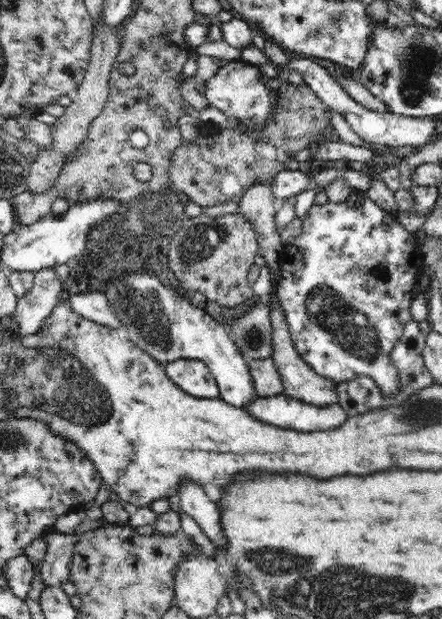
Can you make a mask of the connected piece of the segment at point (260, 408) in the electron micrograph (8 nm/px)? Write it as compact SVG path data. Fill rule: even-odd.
M285 392L275 396L258 397L244 408L255 419L261 420L263 423L274 424L277 428L285 428L303 433L337 429L343 427L348 418L347 411L339 403L320 407L319 405L303 402L300 399L294 399Z

